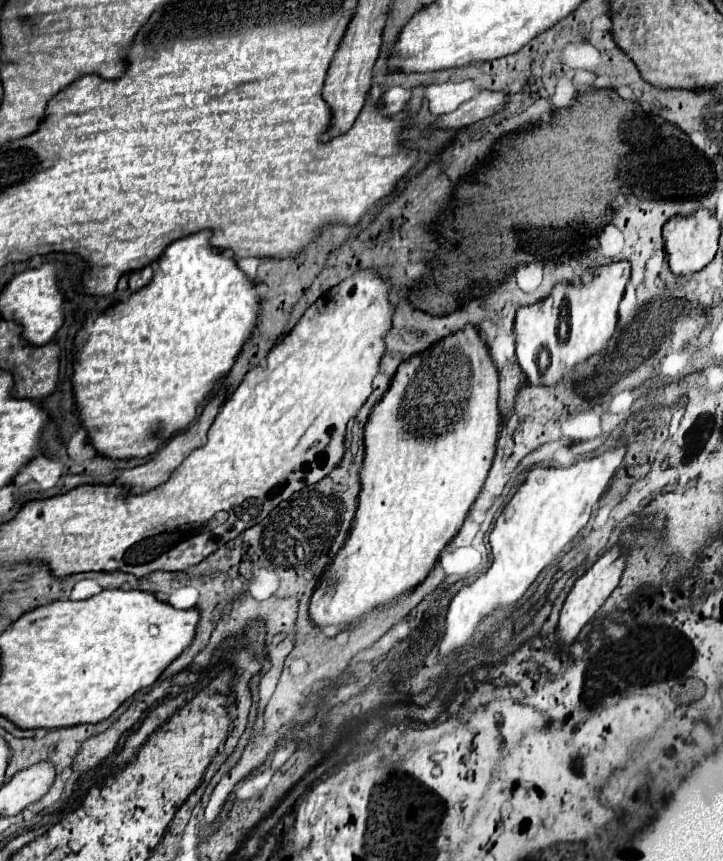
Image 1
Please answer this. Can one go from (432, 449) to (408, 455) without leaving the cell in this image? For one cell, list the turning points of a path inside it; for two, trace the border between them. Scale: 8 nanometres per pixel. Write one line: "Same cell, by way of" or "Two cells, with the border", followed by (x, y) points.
Same cell, by way of (419, 448)

